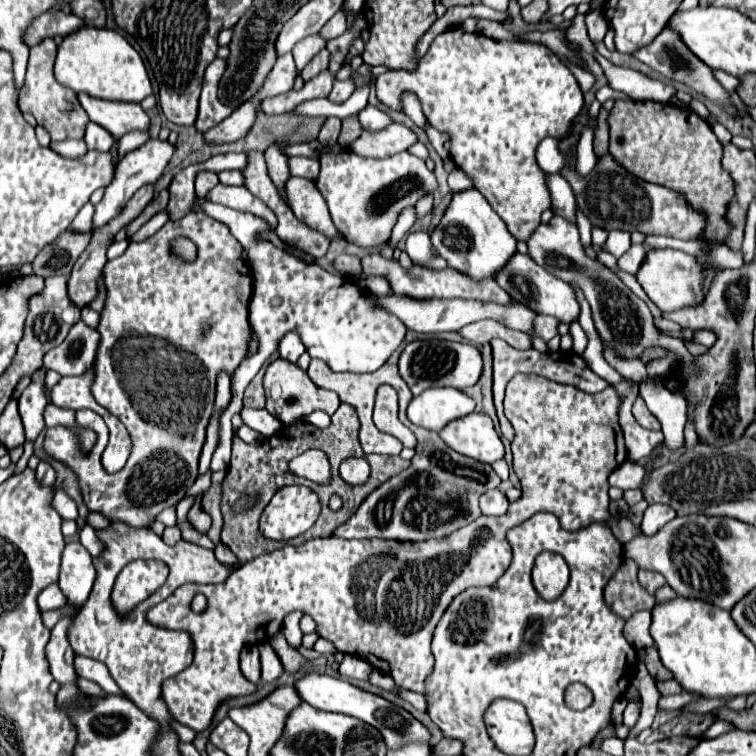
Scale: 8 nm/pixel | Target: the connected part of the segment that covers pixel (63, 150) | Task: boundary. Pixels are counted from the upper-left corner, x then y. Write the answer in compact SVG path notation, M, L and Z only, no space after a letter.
M68 140L68 142L60 142L60 144L52 142L50 148L56 150L56 154L60 154L62 158L72 158L72 160L80 158L80 156L84 156L84 152L88 152L84 140Z

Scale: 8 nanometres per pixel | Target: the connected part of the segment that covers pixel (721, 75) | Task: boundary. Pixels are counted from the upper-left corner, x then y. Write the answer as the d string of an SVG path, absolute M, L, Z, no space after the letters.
M716 72L716 78L720 80L720 84L724 84L724 88L726 88L730 94L736 94L736 92L738 92L738 88L742 86L742 82L740 82L738 78L728 76L726 72Z

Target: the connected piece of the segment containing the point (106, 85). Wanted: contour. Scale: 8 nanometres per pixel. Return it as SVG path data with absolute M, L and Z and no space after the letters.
M86 26L68 34L58 46L54 76L62 86L74 90L76 94L84 92L100 100L138 104L152 94L152 84L140 54L126 42L124 36L108 28L98 30Z

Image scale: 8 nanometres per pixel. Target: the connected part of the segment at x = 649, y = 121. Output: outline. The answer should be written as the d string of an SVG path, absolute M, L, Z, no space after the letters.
M616 100L614 108L608 114L608 126L610 126L610 154L612 158L626 168L630 174L662 184L666 188L684 192L684 196L700 210L708 212L708 232L706 238L710 244L716 244L716 238L722 238L726 234L728 222L724 220L724 212L734 196L734 180L728 176L728 172L720 166L722 146L716 140L714 132L710 130L706 120L700 120L690 108L676 108L674 104L660 104L660 102L626 102Z

